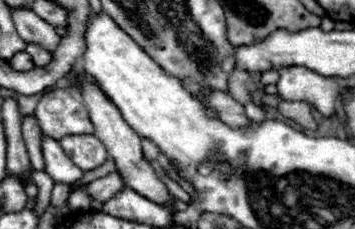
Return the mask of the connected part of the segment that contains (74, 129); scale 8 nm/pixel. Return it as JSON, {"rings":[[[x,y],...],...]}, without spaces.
{"rings":[[[67,88],[45,92],[35,108],[35,118],[41,130],[55,140],[71,134],[93,134],[93,122],[83,100]]]}

